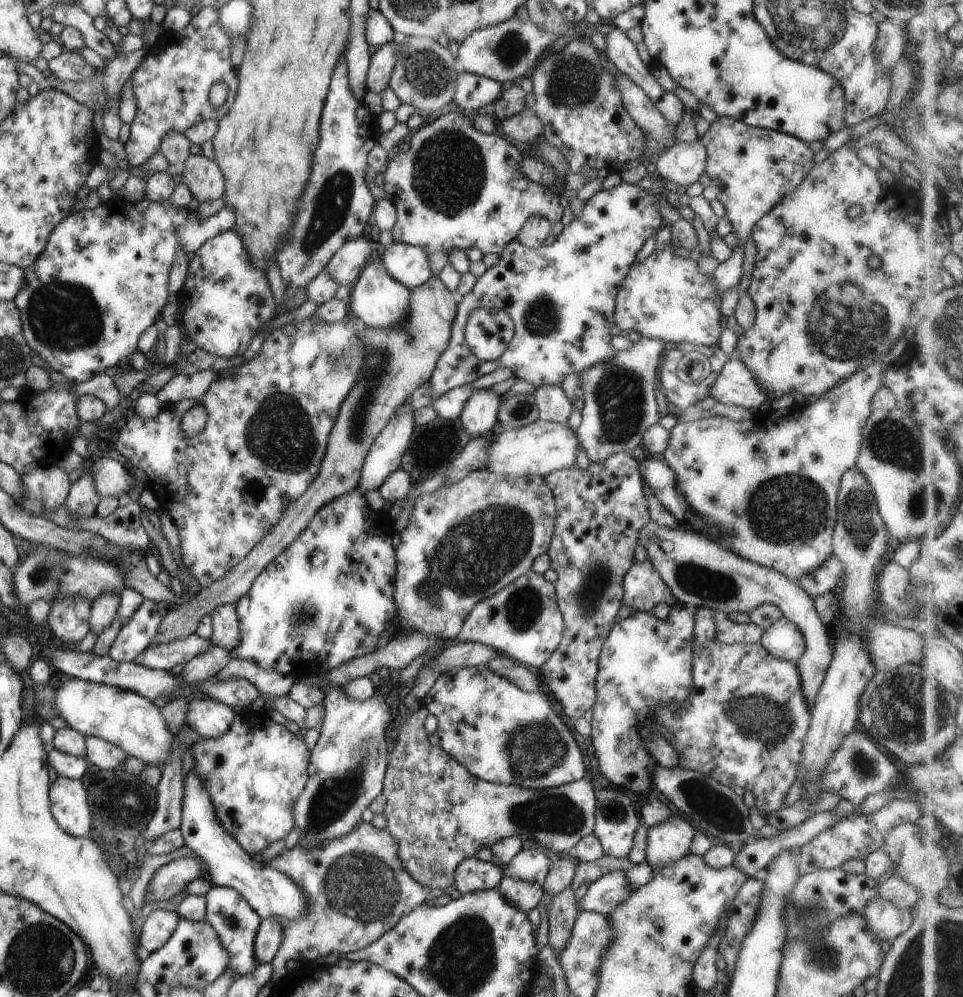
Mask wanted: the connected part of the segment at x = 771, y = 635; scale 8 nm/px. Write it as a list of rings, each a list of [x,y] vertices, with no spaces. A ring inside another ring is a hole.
[[[784,616],[767,628],[759,641],[772,656],[785,661],[797,662],[805,649],[804,635]]]

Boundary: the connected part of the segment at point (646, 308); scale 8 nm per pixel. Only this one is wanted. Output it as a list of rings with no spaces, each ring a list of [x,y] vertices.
[[[672,244],[666,245],[654,250],[641,262],[631,265],[615,296],[615,324],[621,330],[635,330],[644,337],[663,340],[669,348],[680,343],[705,347],[718,345],[718,338],[724,329],[720,323],[723,314],[720,311],[721,298],[717,286],[713,283],[713,276],[700,272],[698,261],[677,256],[675,249],[677,248]]]

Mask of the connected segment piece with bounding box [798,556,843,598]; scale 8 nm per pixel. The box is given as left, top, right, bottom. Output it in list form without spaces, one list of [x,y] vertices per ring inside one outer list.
[[[832,556],[812,574],[799,578],[798,582],[812,598],[816,598],[822,593],[837,590],[842,578],[843,564],[838,558]]]

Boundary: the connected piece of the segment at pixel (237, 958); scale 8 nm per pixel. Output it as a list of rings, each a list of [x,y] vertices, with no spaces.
[[[211,885],[205,897],[207,903],[204,922],[210,924],[216,931],[221,944],[229,952],[229,964],[227,966],[232,967],[237,972],[237,977],[260,966],[254,956],[255,938],[261,923],[258,913],[237,890],[230,887]]]

